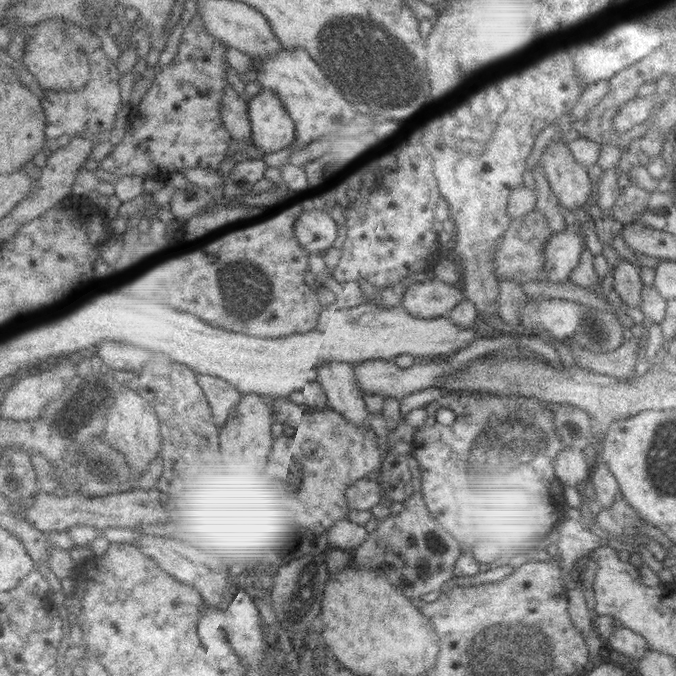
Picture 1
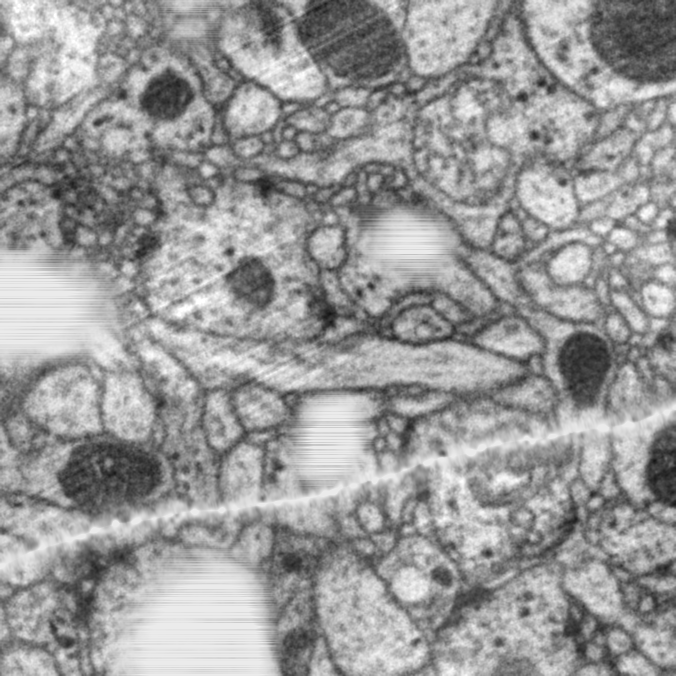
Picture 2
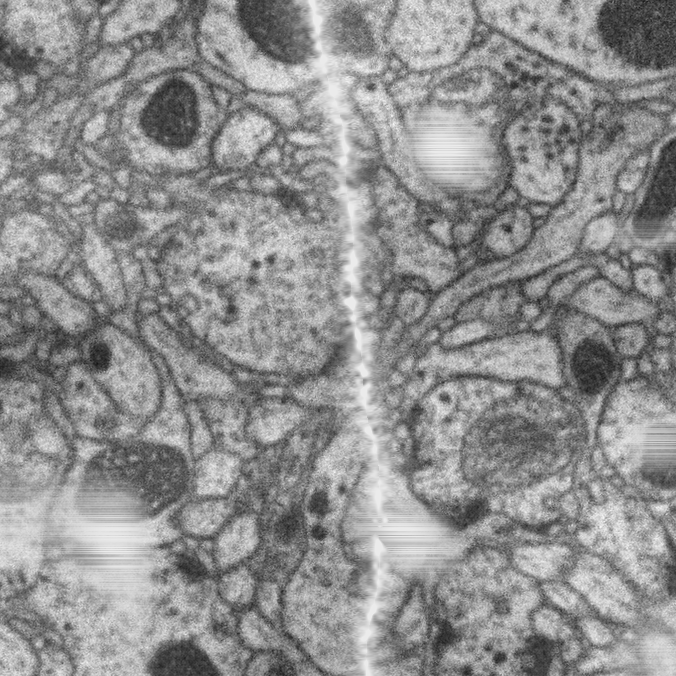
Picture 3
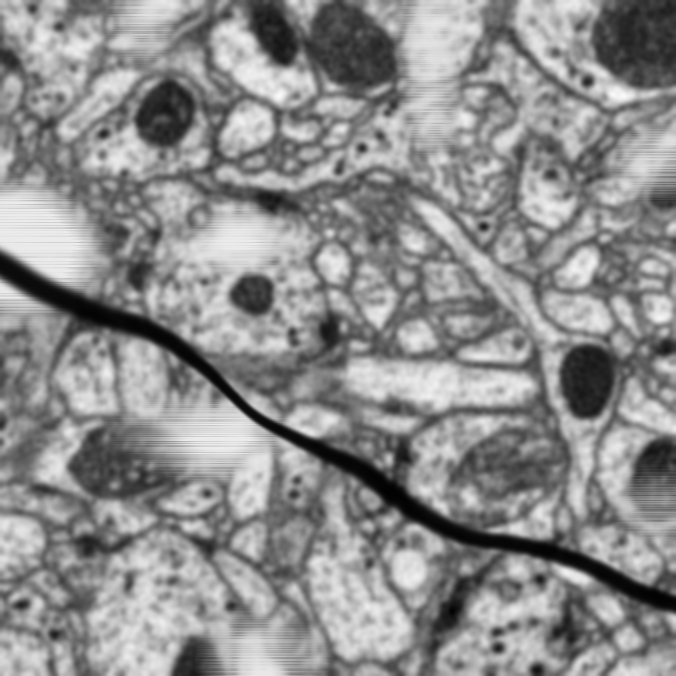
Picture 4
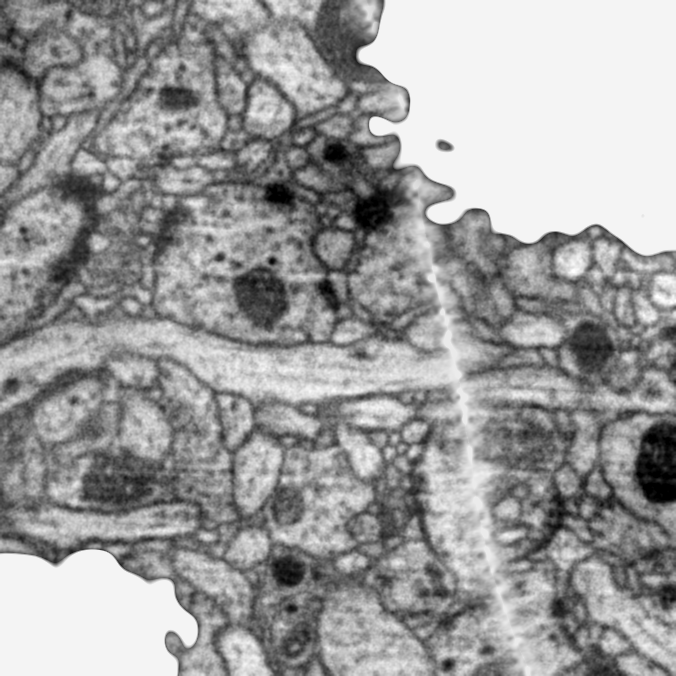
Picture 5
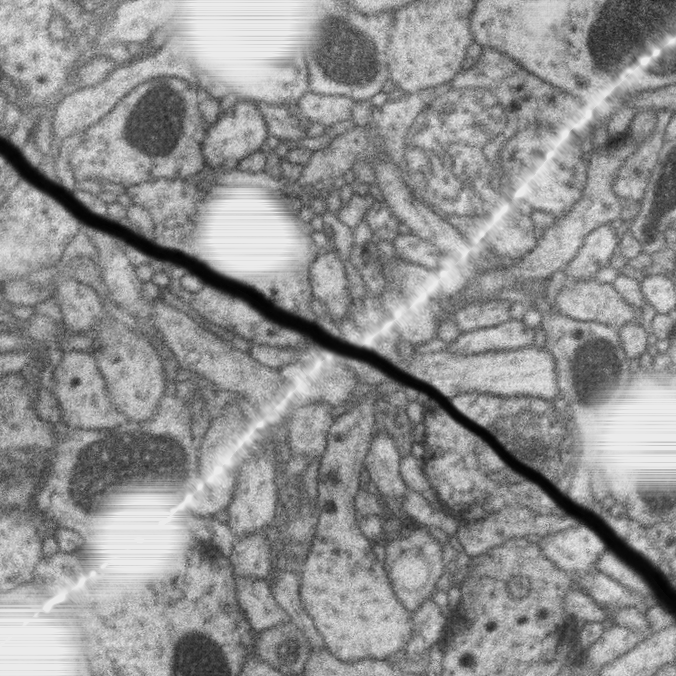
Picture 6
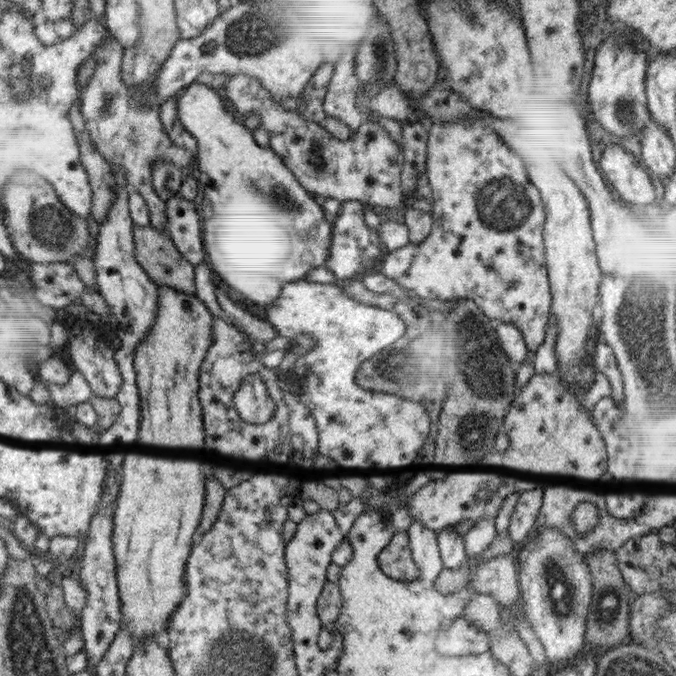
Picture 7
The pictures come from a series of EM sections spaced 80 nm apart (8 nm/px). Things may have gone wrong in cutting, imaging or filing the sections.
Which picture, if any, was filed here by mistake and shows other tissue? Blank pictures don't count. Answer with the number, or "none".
7

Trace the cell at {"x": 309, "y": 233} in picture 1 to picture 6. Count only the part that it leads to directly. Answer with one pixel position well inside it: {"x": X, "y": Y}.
{"x": 329, "y": 281}

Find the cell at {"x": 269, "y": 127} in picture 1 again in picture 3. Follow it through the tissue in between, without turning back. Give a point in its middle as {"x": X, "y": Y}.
{"x": 248, "y": 133}

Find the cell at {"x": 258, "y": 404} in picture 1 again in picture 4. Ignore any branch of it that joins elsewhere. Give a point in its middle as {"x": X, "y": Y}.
{"x": 250, "y": 488}

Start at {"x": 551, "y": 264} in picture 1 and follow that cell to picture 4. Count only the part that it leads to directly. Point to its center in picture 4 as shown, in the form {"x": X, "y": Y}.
{"x": 580, "y": 272}

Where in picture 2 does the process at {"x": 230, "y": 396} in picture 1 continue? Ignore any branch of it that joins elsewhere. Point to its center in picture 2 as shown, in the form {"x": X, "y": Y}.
{"x": 223, "y": 426}

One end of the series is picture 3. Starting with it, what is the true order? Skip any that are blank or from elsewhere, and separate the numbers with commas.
3, 6, 4, 2, 5, 1

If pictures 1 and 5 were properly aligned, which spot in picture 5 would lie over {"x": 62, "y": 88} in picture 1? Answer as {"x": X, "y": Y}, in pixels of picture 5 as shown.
{"x": 62, "y": 69}

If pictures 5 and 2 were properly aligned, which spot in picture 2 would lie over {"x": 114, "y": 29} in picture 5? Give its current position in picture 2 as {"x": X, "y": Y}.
{"x": 103, "y": 23}

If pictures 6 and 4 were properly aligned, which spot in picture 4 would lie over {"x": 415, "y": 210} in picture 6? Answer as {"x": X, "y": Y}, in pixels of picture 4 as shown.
{"x": 423, "y": 205}

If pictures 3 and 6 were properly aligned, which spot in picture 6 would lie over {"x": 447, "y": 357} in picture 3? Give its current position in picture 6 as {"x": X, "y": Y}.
{"x": 447, "y": 371}

